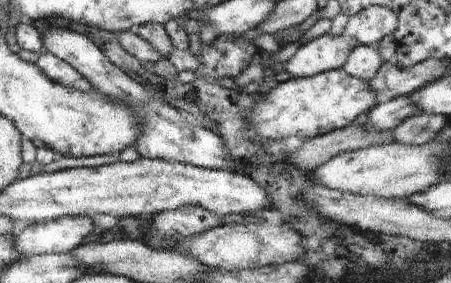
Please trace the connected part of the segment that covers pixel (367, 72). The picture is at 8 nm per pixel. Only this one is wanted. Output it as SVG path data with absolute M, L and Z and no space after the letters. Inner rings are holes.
M357 44L341 69L347 72L349 76L354 76L356 79L368 83L376 75L382 64L379 52L370 46Z

